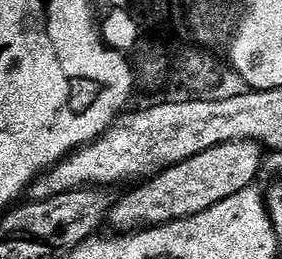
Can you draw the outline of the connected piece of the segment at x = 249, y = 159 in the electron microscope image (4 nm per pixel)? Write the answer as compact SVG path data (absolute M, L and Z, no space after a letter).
M249 140L217 144L217 148L209 148L209 152L201 152L181 164L170 166L128 189L131 191L112 205L110 225L115 225L114 229L119 232L134 232L199 215L221 204L221 200L229 200L229 196L256 185L255 177L263 166L263 154L264 147Z

